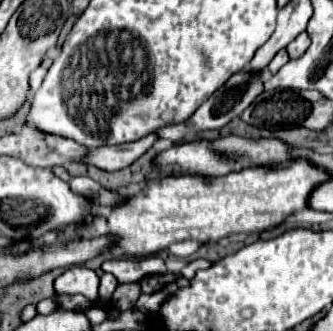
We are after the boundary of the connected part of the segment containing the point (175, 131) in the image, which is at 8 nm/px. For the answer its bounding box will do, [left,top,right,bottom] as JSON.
[156,70,262,144]

